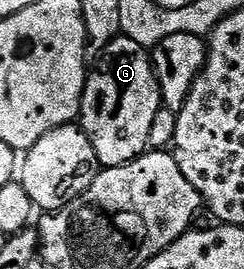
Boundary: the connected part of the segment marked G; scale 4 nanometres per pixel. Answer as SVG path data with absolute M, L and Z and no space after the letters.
M117 34L109 39L105 47L97 52L98 64L89 68L86 84L82 90L82 104L78 110L78 119L82 132L92 141L92 149L96 153L99 164L103 168L119 167L143 154L148 147L148 132L152 129L152 121L158 110L164 106L162 91L158 87L158 79L154 76L154 64L147 48L141 47L124 34Z

